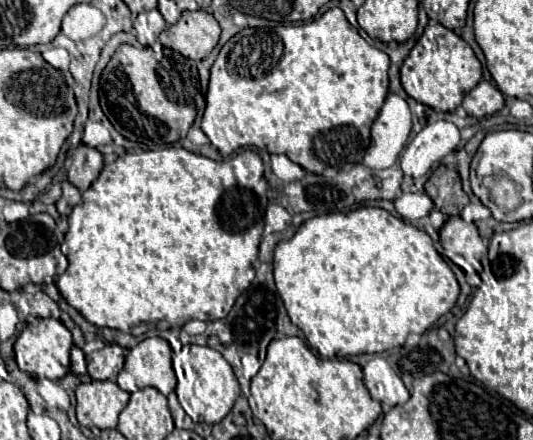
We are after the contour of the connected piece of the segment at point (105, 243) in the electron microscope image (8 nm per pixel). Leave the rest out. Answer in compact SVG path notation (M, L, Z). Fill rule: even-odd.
M165 147L157 151L121 155L117 161L103 167L93 185L83 193L83 203L77 205L69 215L69 229L61 244L62 253L69 259L69 267L57 279L59 293L91 325L111 327L125 333L139 323L163 323L163 328L170 328L176 325L182 326L191 319L203 319L203 321L223 319L231 311L235 299L251 285L255 277L255 259L259 259L259 241L265 223L265 209L267 209L267 181L263 175L261 157L255 151L241 151L239 155L225 161L207 159L183 147Z

